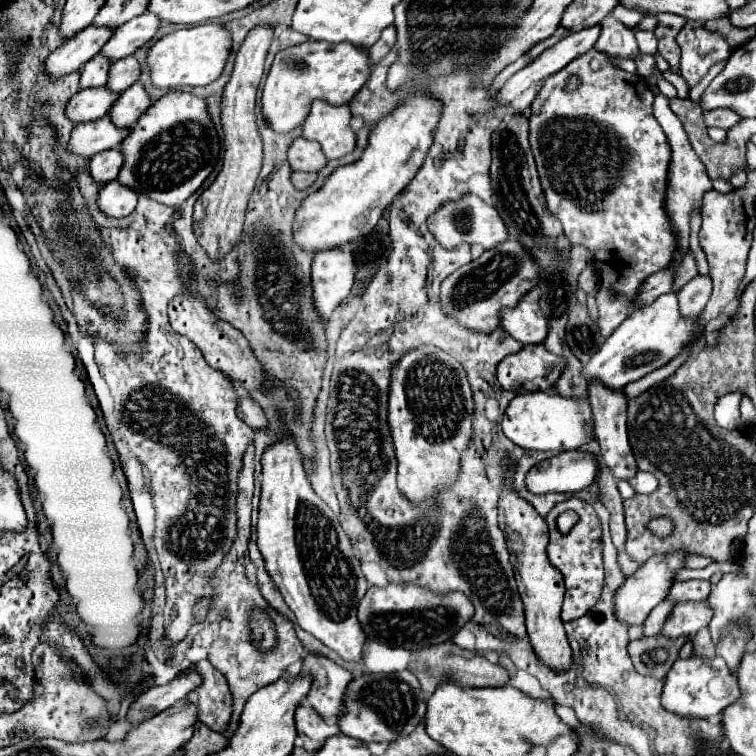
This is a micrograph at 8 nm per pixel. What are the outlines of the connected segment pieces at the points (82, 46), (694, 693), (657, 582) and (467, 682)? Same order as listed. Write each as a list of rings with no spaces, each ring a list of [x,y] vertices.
[[[85,28],[85,32],[65,40],[55,52],[47,56],[45,74],[49,78],[63,78],[71,72],[79,72],[93,56],[99,54],[109,36],[109,28]]]
[[[687,658],[687,660],[675,660],[671,670],[665,676],[663,692],[661,692],[661,706],[667,712],[685,716],[685,718],[713,718],[721,714],[721,710],[733,700],[737,700],[739,688],[737,678],[729,672],[725,660],[713,658]]]
[[[673,552],[673,556],[653,556],[645,566],[641,566],[633,576],[629,576],[615,592],[615,618],[627,626],[639,626],[645,622],[647,614],[665,600],[665,592],[671,588],[671,576],[679,568],[683,568],[685,552]]]
[[[451,642],[435,644],[435,646],[423,648],[423,650],[413,650],[411,660],[409,660],[409,670],[419,678],[425,698],[429,698],[433,694],[433,690],[437,688],[437,684],[443,678],[447,678],[455,684],[463,684],[463,686],[503,686],[509,680],[507,670],[501,668],[499,664],[491,664],[487,658],[483,658],[475,652],[469,652],[469,650],[463,650]]]

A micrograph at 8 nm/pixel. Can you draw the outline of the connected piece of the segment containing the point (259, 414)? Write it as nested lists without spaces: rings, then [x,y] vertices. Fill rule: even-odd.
[[[241,396],[237,400],[237,416],[241,416],[241,420],[255,430],[263,428],[267,424],[267,418],[265,418],[261,406],[249,396]]]

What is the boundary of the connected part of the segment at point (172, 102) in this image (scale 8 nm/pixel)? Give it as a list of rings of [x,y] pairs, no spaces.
[[[171,90],[157,102],[153,102],[147,108],[147,112],[141,114],[137,124],[129,130],[127,138],[121,142],[119,152],[123,154],[123,166],[117,176],[119,184],[135,190],[137,194],[147,194],[151,200],[161,202],[165,206],[181,206],[213,172],[219,158],[219,136],[213,122],[207,116],[205,100],[187,92]]]

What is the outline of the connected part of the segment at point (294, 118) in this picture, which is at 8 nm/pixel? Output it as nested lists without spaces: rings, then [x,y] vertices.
[[[303,42],[291,48],[277,52],[273,66],[267,74],[263,94],[261,94],[261,110],[273,132],[291,132],[303,124],[309,104],[315,98],[325,100],[327,104],[341,106],[347,104],[359,88],[367,82],[371,74],[371,62],[361,48],[353,48],[353,44],[329,44],[329,42]]]

